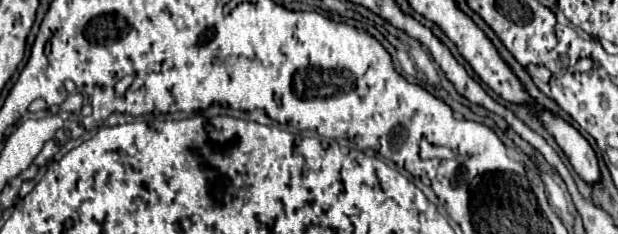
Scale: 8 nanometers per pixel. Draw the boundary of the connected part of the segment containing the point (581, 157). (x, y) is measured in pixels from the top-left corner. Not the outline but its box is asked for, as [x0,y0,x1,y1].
[540,112,600,184]

